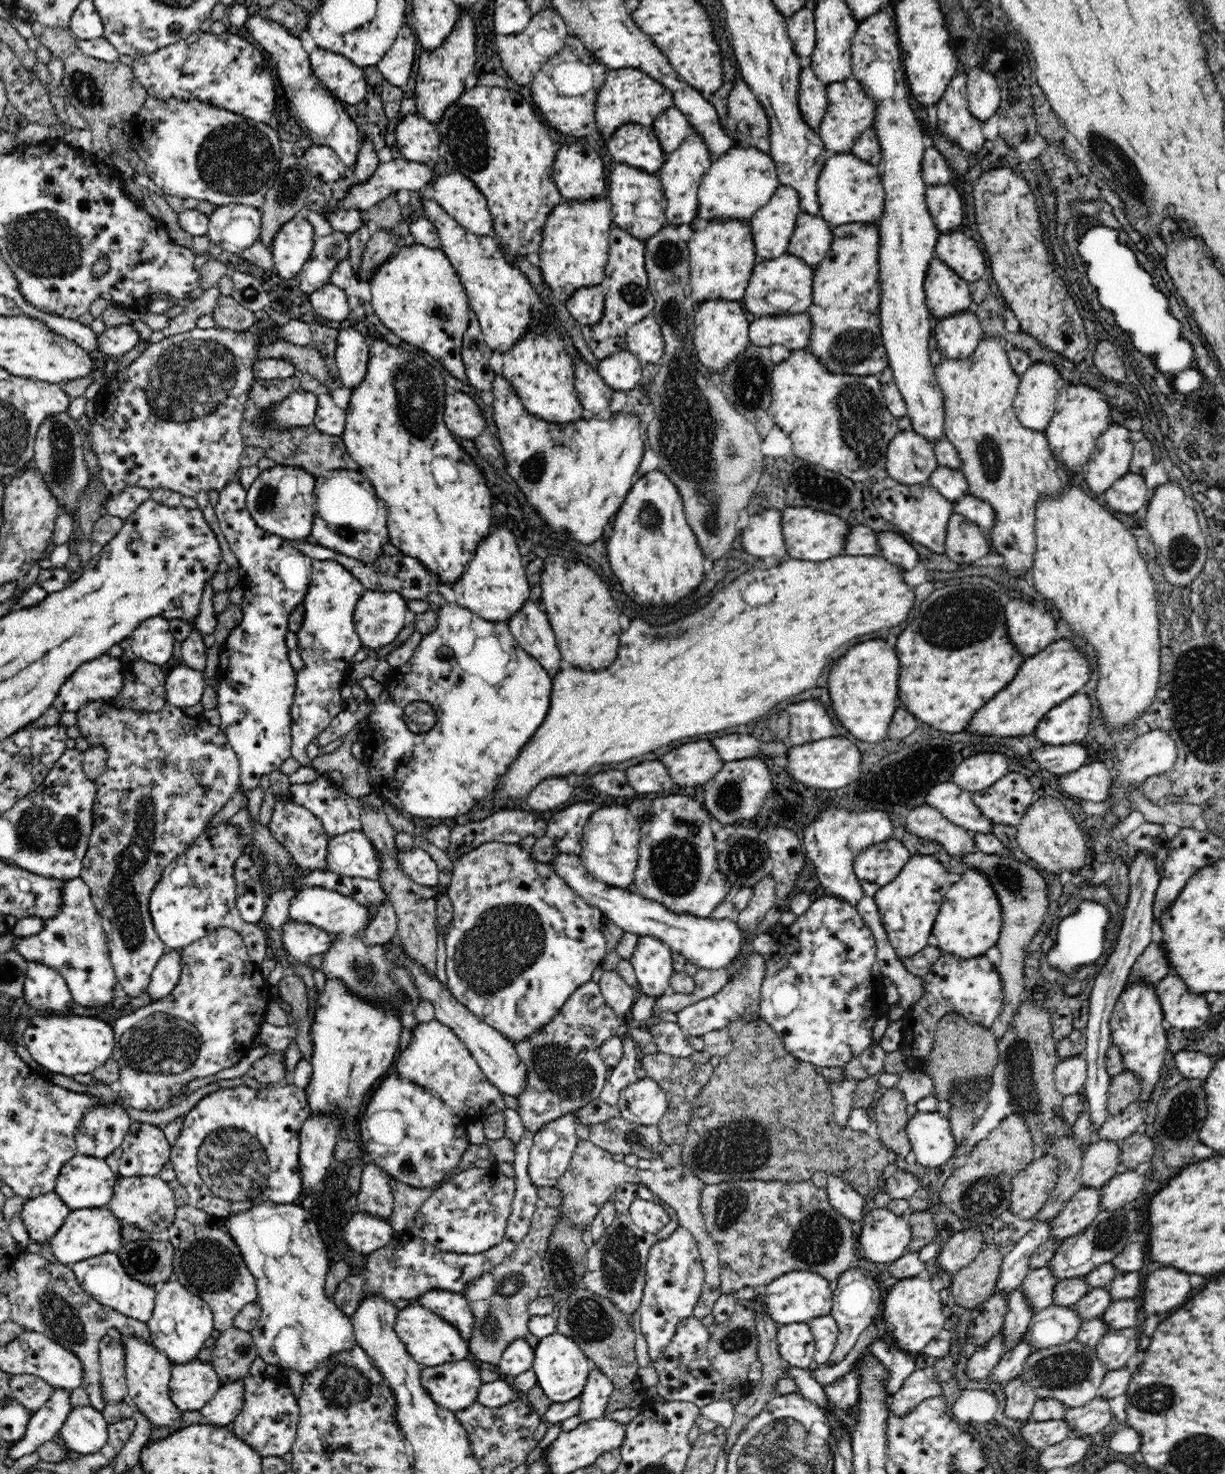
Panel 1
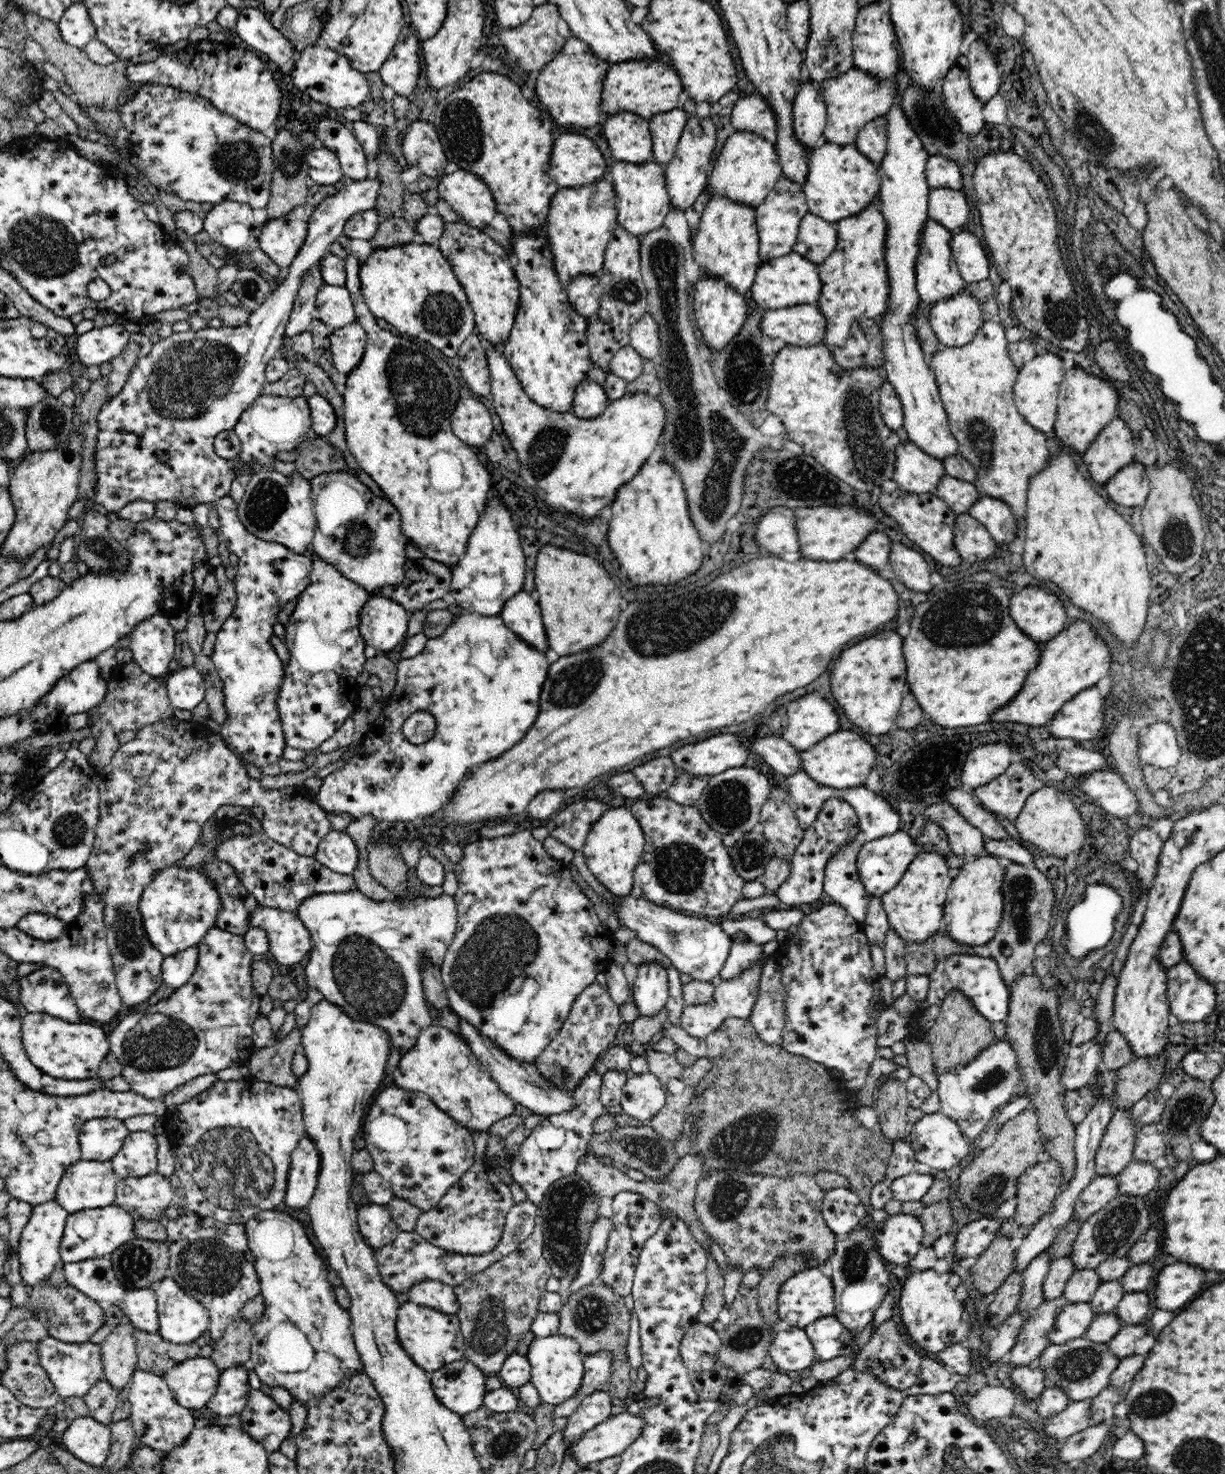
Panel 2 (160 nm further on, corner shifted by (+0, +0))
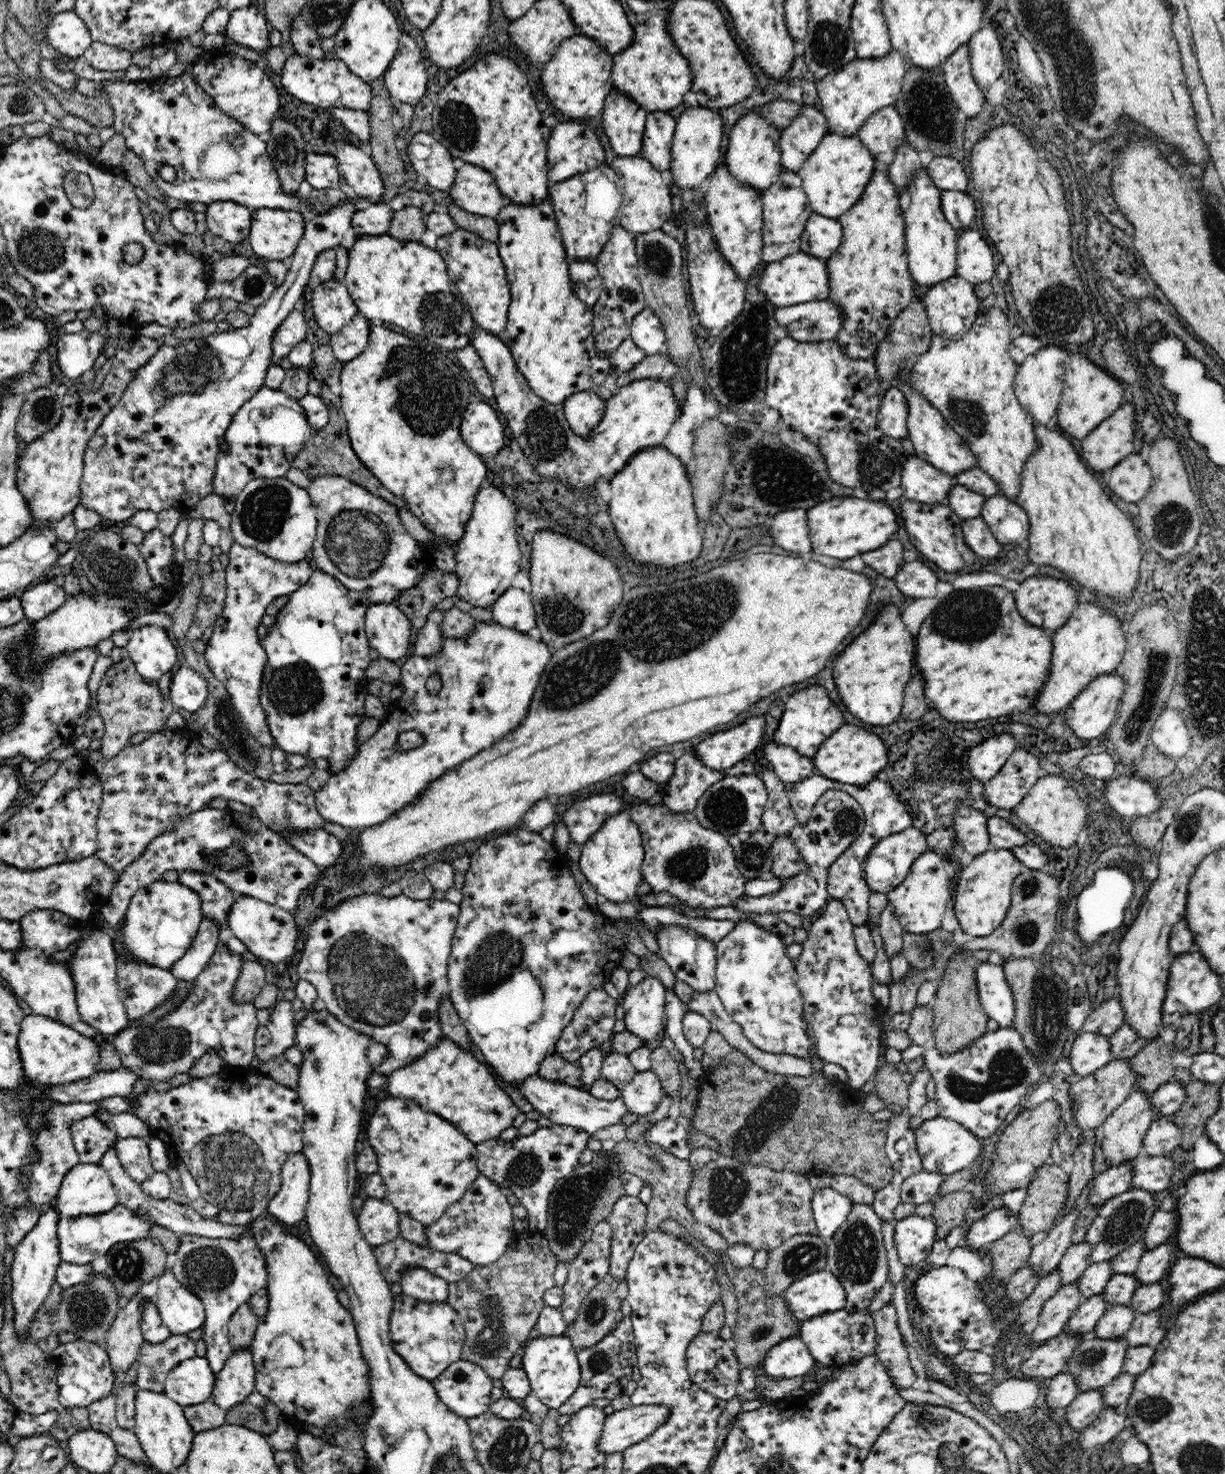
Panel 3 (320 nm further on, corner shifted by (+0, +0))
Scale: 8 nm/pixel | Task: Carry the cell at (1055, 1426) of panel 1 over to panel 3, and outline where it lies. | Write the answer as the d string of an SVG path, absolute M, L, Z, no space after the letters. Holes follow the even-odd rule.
M1100 1388L1079 1392L1067 1408L1066 1419L1072 1428L1082 1430L1098 1418L1099 1412L1104 1407L1103 1393Z

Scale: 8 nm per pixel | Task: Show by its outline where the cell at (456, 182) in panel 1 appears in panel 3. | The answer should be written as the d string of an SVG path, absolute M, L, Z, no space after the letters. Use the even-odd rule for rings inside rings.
M465 163L450 190L453 203L472 215L495 219L502 208L511 204L510 198L500 193L500 188L490 172L477 164Z

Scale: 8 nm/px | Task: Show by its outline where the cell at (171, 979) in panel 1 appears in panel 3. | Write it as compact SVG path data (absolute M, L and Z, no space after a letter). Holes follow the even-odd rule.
M203 916L190 948L175 966L172 966L171 973L179 980L194 981L205 969L217 944L225 935L225 931L218 922Z

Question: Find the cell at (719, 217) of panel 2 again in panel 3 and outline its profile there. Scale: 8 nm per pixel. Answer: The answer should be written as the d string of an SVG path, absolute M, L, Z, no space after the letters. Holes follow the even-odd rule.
M725 161L717 165L711 177L708 196L704 199L708 222L720 253L736 271L740 280L747 281L752 272L757 272L764 264L761 257L764 226L762 192L738 182L728 171Z

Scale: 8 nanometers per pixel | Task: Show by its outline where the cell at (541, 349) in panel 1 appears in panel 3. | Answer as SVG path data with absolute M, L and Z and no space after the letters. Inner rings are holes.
M550 196L536 205L520 205L512 201L500 210L495 221L499 228L496 244L506 269L511 292L507 324L502 331L498 332L498 335L508 345L529 387L540 398L557 406L561 406L569 396L577 392L590 391L600 385L609 389L612 395L616 395L619 391L615 385L618 371L612 363L611 353L602 352L596 348L593 307L582 302L574 292L566 249L564 249Z

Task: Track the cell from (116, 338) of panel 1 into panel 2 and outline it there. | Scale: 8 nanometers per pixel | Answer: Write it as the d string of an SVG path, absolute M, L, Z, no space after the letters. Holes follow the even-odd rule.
M104 326L76 335L76 347L73 351L73 361L85 368L111 362L116 358L130 338L130 332L121 326Z

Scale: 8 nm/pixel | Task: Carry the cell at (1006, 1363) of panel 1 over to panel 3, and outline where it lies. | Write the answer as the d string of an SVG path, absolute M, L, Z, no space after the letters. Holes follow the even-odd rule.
M1077 1282L1063 1284L1042 1307L1040 1321L1032 1333L1032 1342L1045 1342L1064 1332L1069 1318L1085 1299Z

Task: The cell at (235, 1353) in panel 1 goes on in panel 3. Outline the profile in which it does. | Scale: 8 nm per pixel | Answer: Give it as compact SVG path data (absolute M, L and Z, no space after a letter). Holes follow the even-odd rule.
M249 1303L240 1304L229 1322L229 1337L233 1350L251 1346L258 1322L260 1317L253 1312Z

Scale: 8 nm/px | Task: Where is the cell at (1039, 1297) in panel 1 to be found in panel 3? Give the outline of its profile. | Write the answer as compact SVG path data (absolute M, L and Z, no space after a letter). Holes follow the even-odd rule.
M1085 1240L1072 1244L1062 1256L1058 1269L1062 1273L1061 1284L1077 1282L1084 1274L1084 1270L1093 1263L1092 1247Z

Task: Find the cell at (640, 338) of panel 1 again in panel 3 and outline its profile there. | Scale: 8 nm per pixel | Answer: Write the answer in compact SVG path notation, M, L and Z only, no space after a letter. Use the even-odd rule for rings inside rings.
M646 307L632 320L631 336L638 348L646 355L666 352L665 330L660 318Z

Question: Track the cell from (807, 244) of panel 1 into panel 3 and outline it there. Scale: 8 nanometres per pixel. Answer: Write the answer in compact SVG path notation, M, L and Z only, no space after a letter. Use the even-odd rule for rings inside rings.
M814 213L808 218L802 233L801 252L829 259L840 247L843 240L843 228L838 219Z

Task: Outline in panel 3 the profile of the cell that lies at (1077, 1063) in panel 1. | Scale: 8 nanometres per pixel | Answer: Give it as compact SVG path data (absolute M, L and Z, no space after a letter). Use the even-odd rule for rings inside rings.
M1082 1030L1072 1044L1068 1059L1080 1078L1094 1074L1113 1059L1109 1037L1096 1031Z

